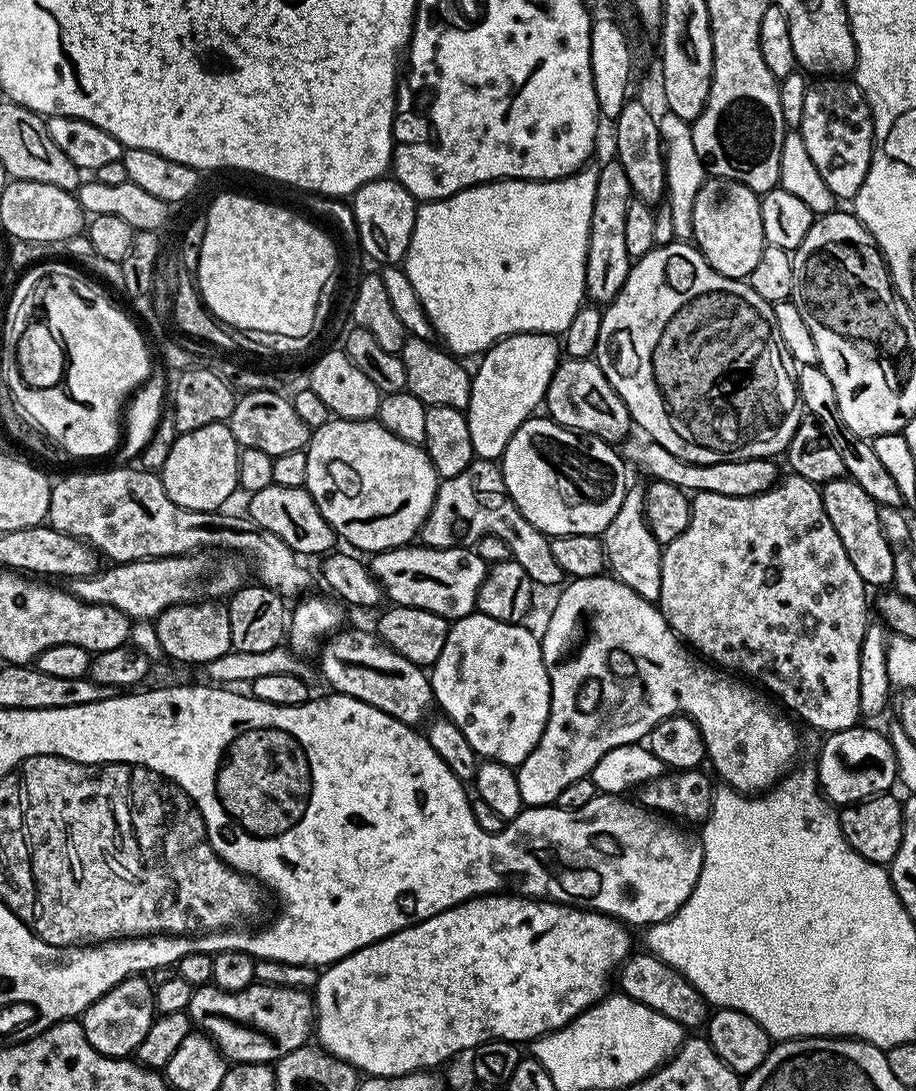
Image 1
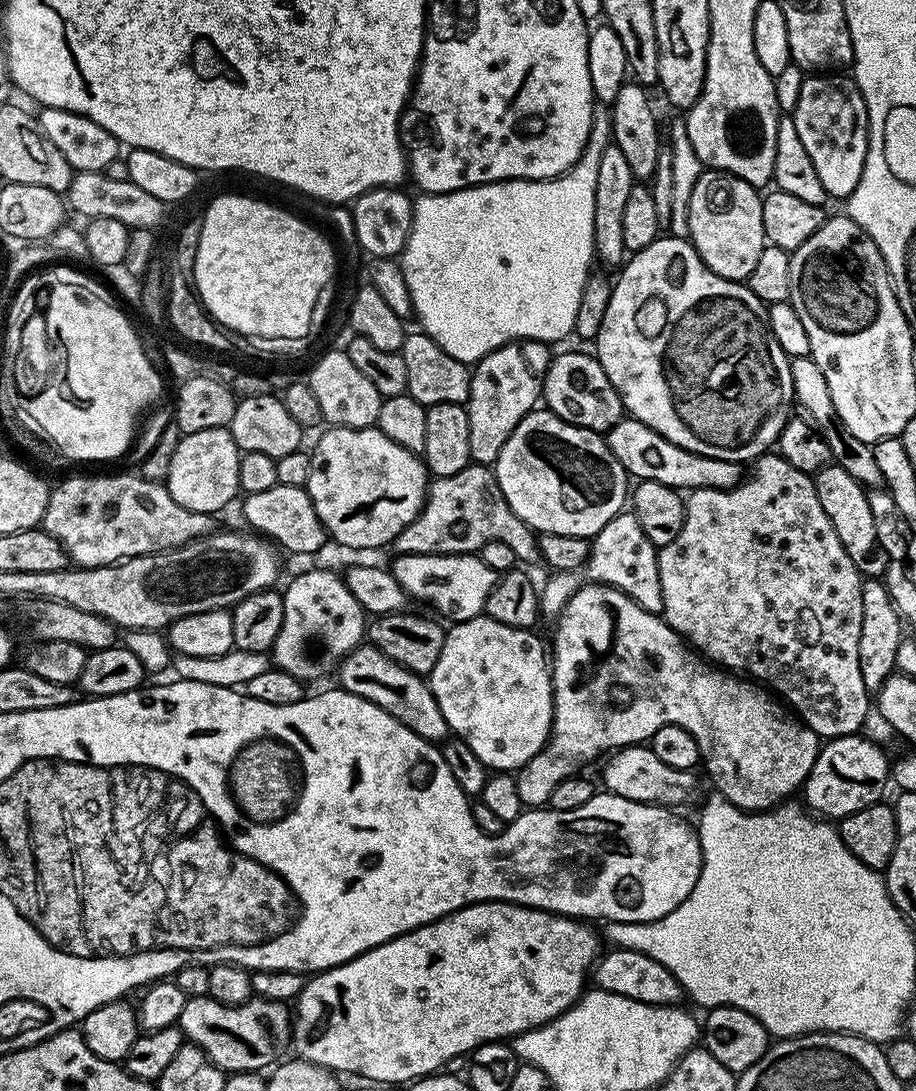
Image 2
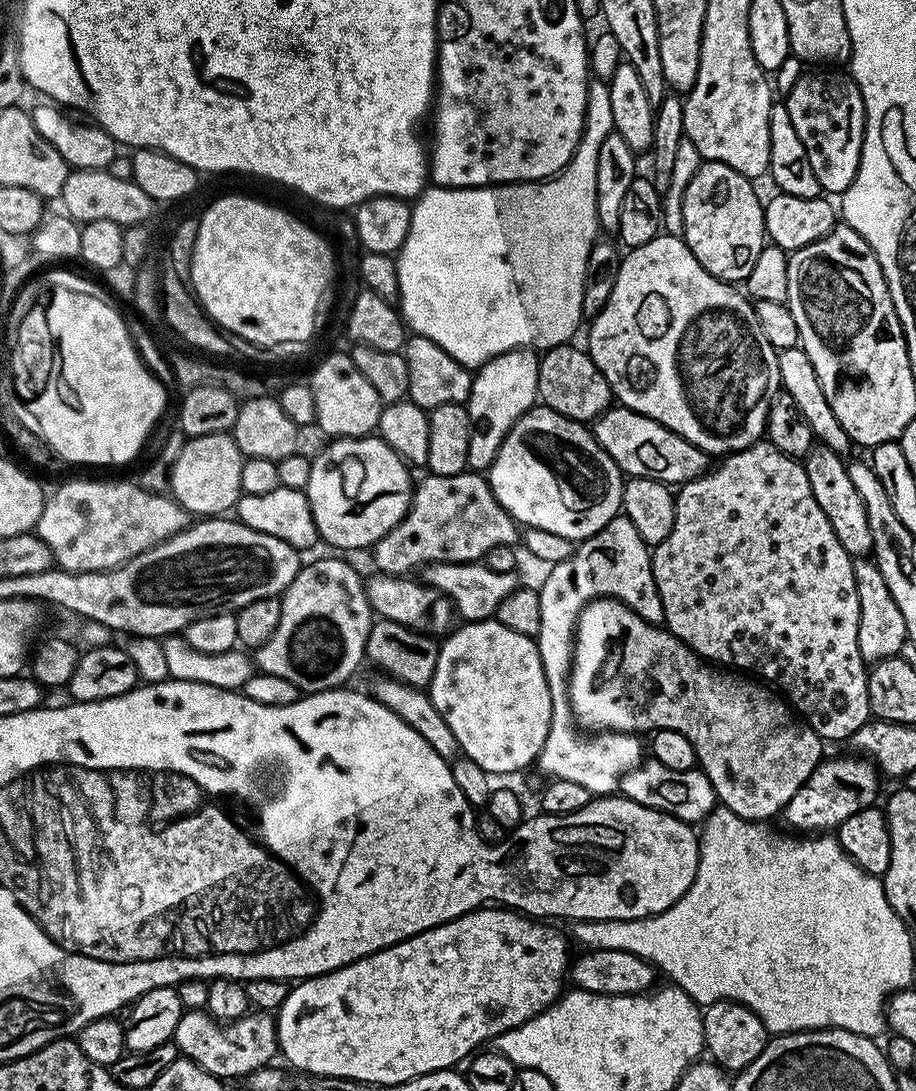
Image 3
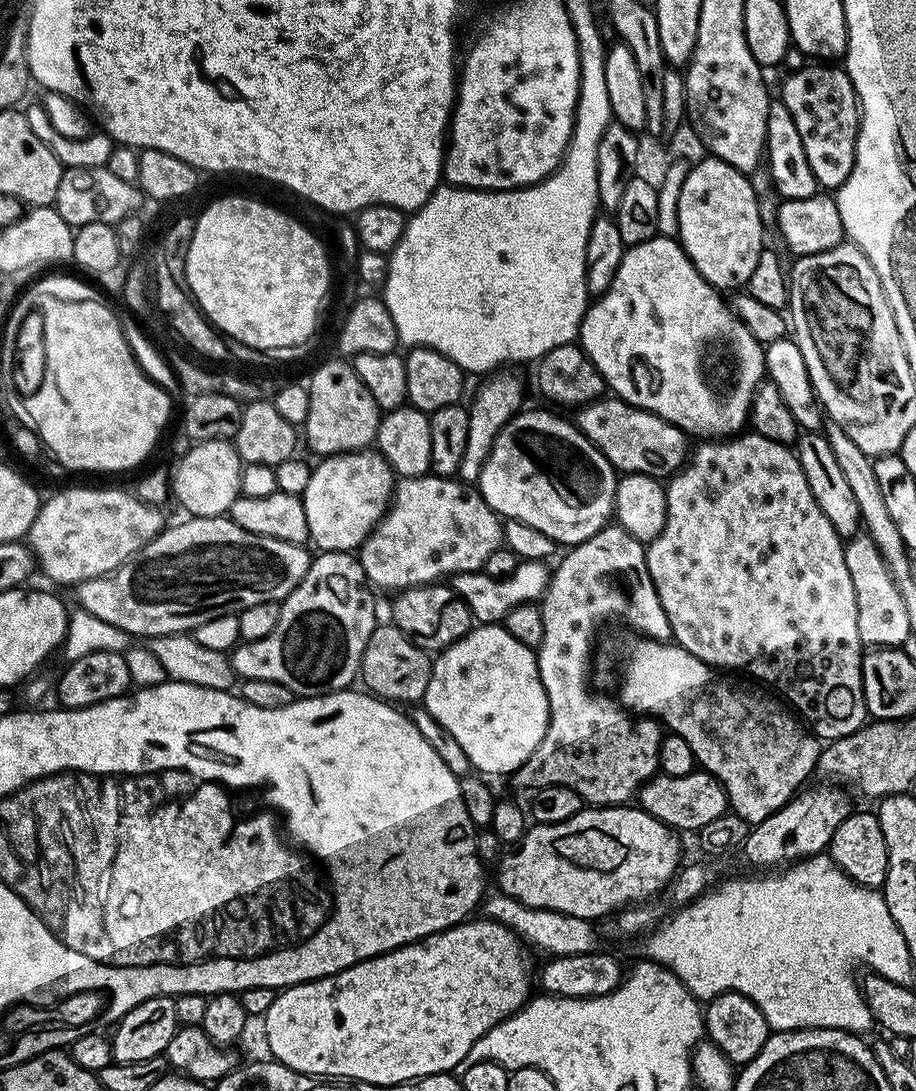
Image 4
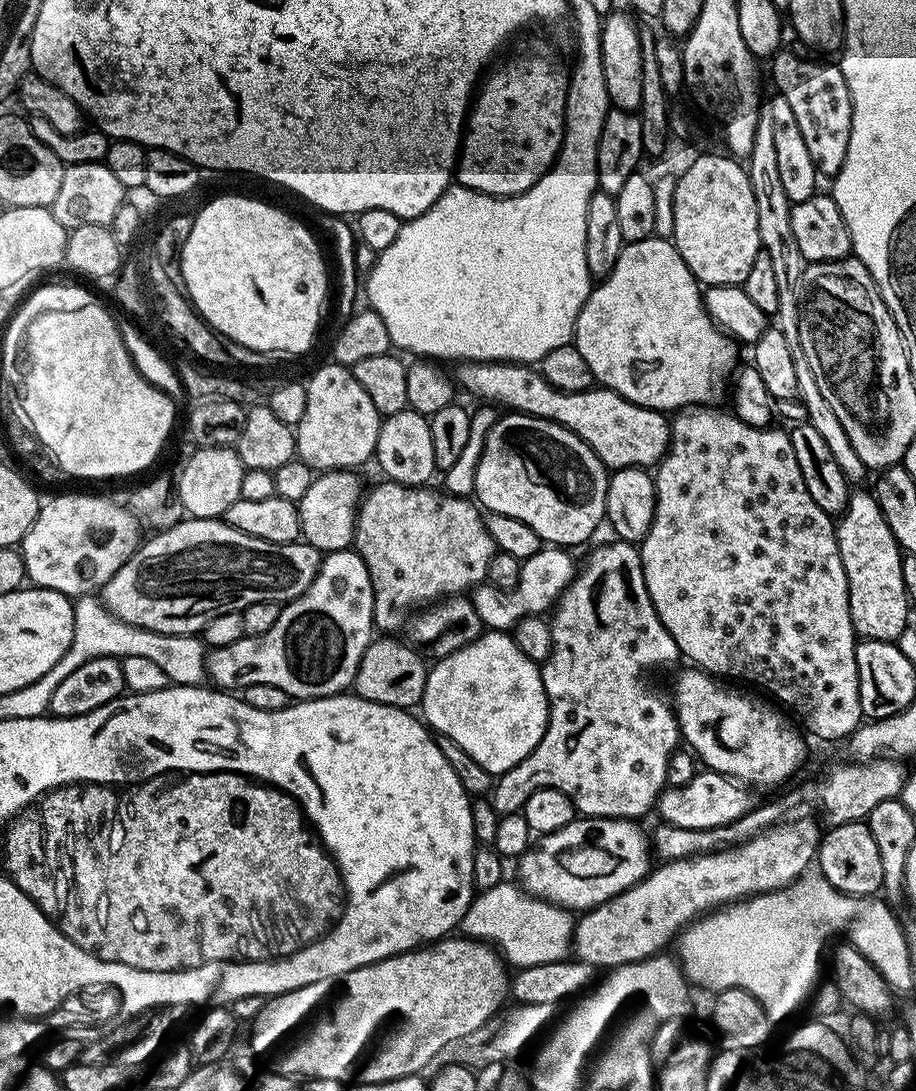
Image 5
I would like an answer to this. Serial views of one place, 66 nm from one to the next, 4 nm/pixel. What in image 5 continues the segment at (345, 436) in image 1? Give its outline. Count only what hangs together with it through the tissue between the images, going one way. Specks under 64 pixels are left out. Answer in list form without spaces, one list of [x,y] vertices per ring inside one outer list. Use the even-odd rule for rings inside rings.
[[[352,470],[320,472],[313,479],[310,490],[298,501],[300,534],[303,543],[314,546],[321,554],[343,552],[353,543],[356,534],[356,510],[362,499],[362,487]]]

